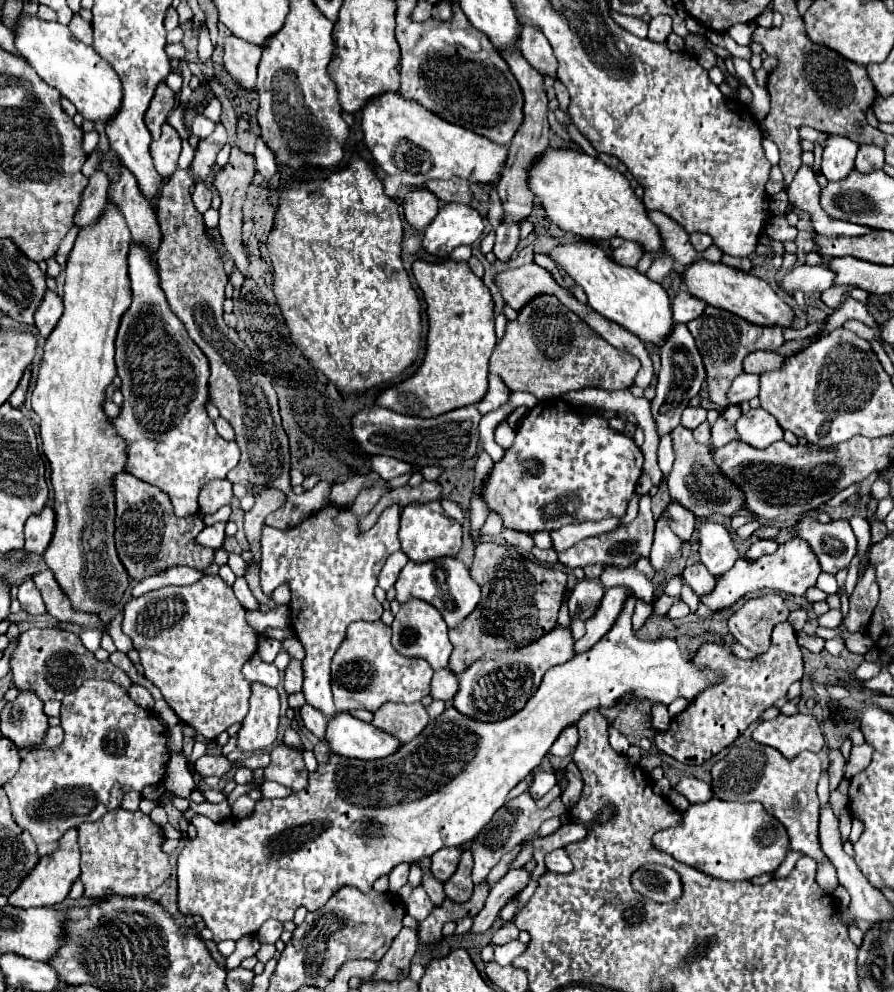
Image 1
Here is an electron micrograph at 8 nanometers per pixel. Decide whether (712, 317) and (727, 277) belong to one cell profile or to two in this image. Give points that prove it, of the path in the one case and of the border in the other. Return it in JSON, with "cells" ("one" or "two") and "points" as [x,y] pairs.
{"cells":"two","points":[[708,305],[716,306],[721,310],[727,310],[731,314],[736,314],[739,318],[744,318],[747,322],[755,324],[755,326],[767,327]]}

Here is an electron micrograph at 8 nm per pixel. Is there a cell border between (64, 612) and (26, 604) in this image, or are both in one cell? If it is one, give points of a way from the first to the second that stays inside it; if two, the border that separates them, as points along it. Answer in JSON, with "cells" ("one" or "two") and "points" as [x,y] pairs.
{"cells":"two","points":[[30,582],[34,583],[34,585],[37,585],[37,588],[41,591],[41,596],[43,597],[47,612]]}

